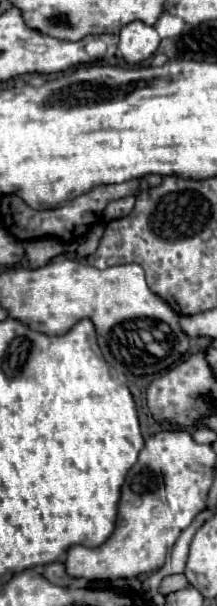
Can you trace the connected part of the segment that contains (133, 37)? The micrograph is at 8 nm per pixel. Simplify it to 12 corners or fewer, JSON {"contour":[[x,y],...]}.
{"contour":[[133,21],[121,29],[119,51],[129,65],[157,51],[155,27]]}

